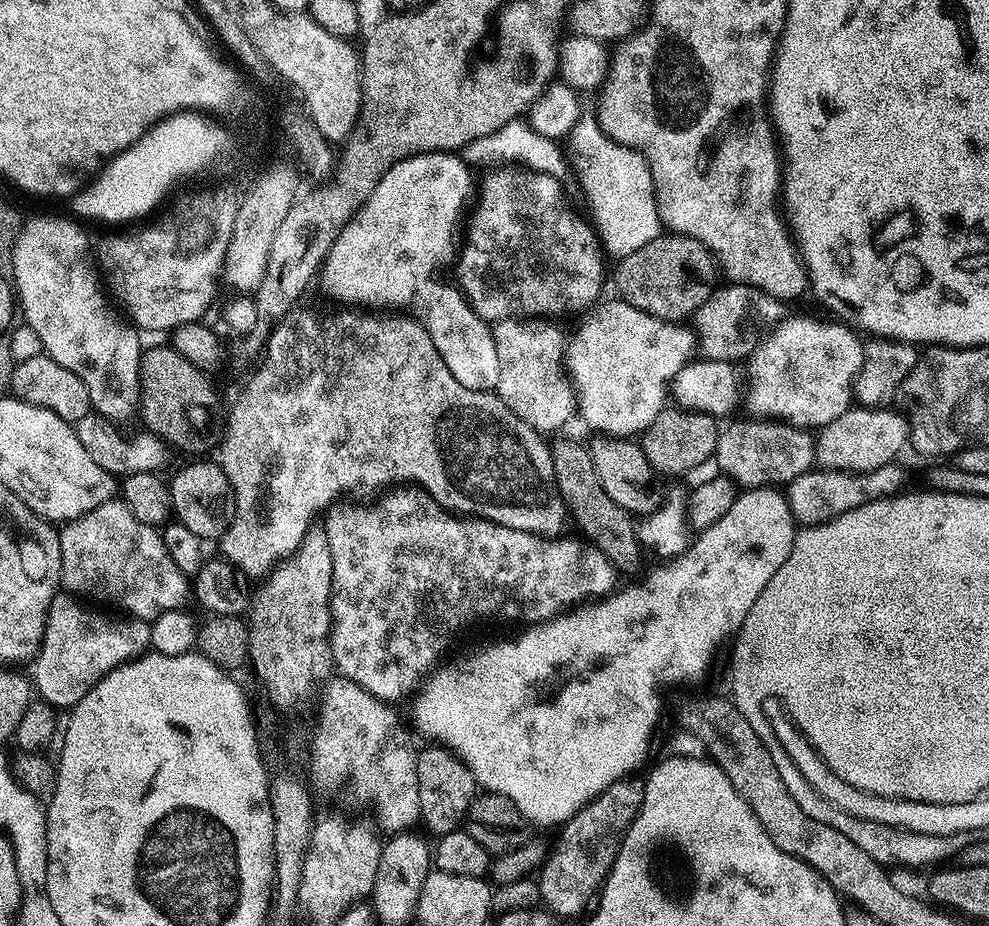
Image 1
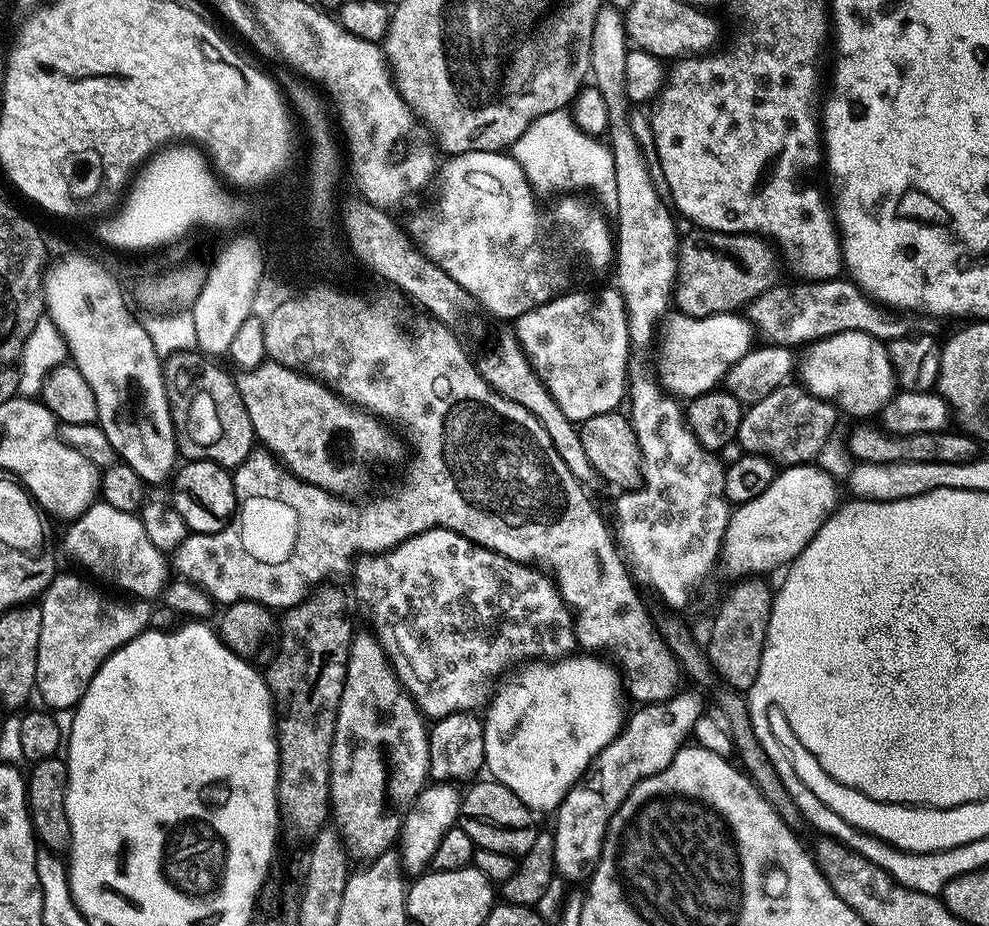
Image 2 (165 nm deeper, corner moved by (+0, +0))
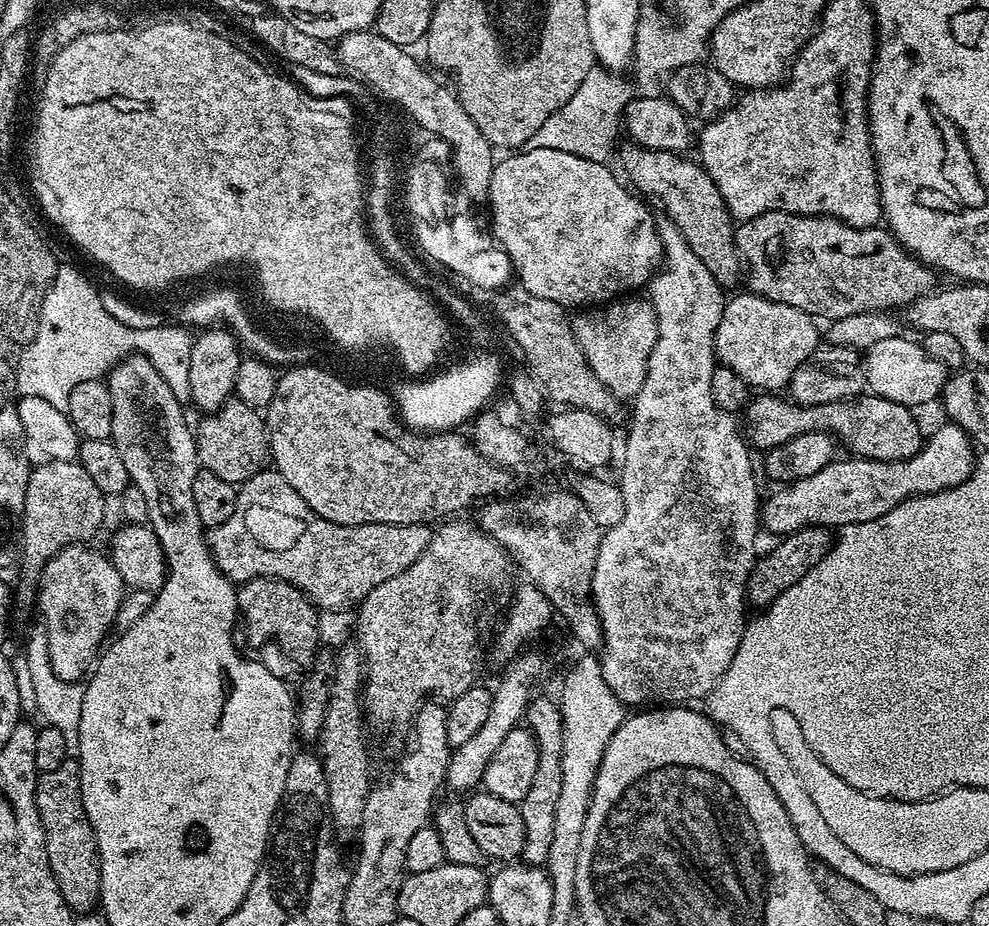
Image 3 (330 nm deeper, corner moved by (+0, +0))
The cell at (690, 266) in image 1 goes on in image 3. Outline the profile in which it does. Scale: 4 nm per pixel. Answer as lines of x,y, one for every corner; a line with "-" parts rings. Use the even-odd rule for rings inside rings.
767,212
758,214
749,220
741,220
735,225
736,249
742,261
743,271
748,276
747,291
753,296
761,296
763,300
770,302
782,302
786,306
794,306
802,310
808,316
821,318
825,316
825,321
831,322
838,318
850,318
850,314
862,314
863,312
878,312
881,310
892,310
894,306
907,306
920,296
925,296
928,292
937,287
937,273
928,265
922,263
919,258
912,255
904,245
896,241
896,237
888,231
887,227
877,226
874,228
855,228
849,224
843,224
841,220
836,220
832,216
799,216
789,212

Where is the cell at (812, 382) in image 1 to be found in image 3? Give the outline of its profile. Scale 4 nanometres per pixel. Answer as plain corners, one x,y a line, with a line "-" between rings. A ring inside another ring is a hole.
901,334
894,338
886,338
886,342
878,342
873,348
867,349
863,357
864,382
867,391
874,396
881,396
890,402
906,404
909,408
919,409
919,404
928,404
939,397
944,384
950,375
949,369
942,366
934,358
926,354
923,343
907,340

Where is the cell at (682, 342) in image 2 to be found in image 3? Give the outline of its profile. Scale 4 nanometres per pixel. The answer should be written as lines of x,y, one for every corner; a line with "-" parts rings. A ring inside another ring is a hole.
743,294
724,305
722,322
716,331
716,359
734,370
753,389
780,390
788,385
794,370
818,346
817,321
794,306
763,300
761,296

